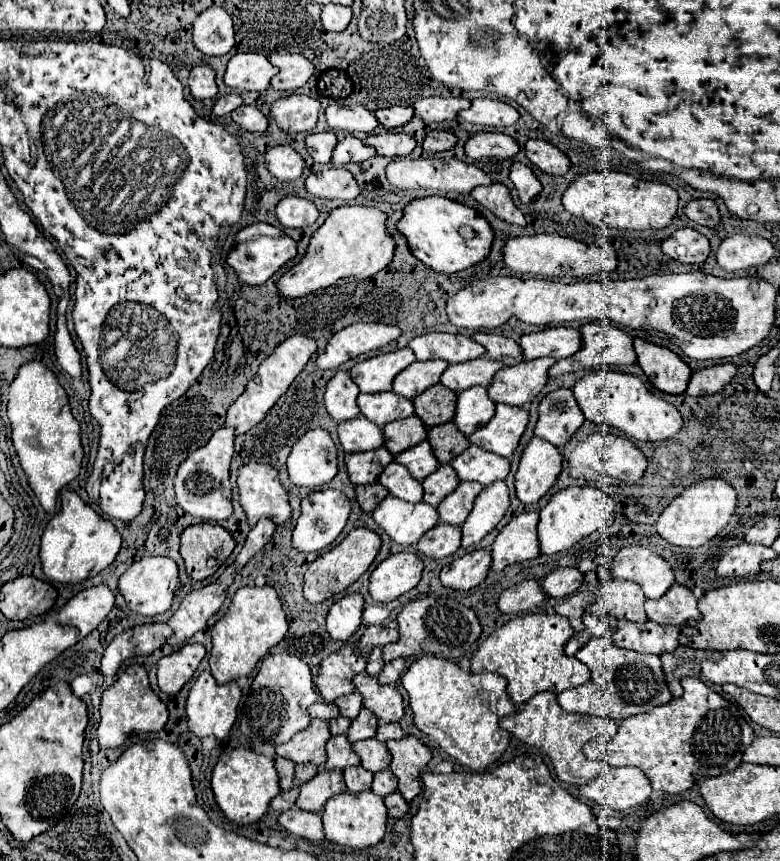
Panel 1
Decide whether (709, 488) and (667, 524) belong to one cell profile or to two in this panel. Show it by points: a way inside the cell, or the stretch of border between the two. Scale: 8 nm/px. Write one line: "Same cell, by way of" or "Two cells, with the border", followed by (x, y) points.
Same cell, by way of (674, 507)

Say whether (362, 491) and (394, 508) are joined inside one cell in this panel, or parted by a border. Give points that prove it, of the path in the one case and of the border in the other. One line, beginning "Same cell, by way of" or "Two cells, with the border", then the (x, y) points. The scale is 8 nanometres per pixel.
Two cells, with the border (372, 514), (376, 510), (376, 507), (378, 507), (378, 505), (380, 505), (380, 503), (389, 494)

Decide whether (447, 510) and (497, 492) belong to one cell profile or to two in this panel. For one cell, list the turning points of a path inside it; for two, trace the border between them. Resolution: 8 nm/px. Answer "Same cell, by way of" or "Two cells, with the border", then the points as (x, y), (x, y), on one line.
Two cells, with the border (461, 527), (467, 521), (468, 515), (472, 512), (472, 509), (475, 505), (476, 497), (479, 496), (479, 494), (483, 492), (485, 488)

